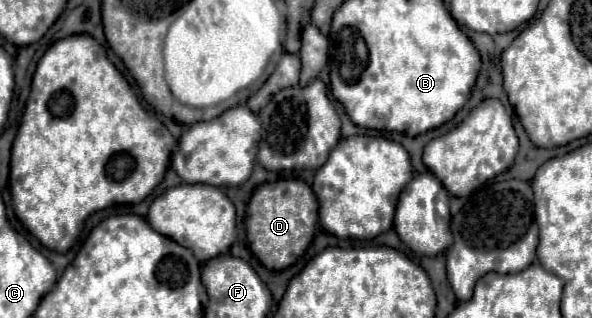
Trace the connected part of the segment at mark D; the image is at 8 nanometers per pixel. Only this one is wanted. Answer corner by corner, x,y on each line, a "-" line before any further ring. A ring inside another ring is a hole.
281,179
275,183
263,183
255,189
247,205
247,241
251,253
273,271
291,267
309,247
317,225
319,201
311,187
301,179

